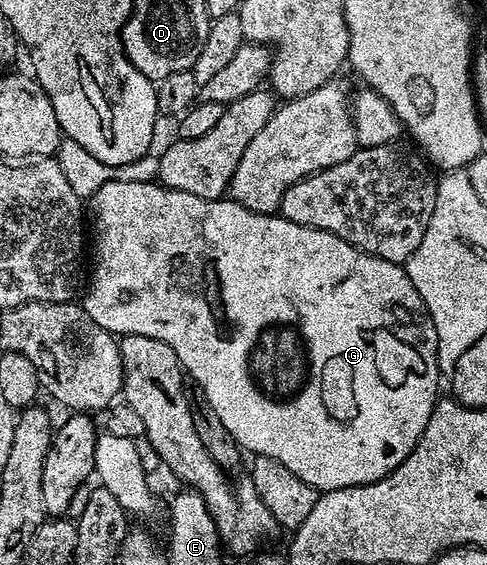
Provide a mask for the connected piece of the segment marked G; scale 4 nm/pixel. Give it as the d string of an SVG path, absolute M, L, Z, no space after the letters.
M110 181L95 192L92 204L94 204L94 271L90 274L90 287L86 290L86 299L81 299L80 302L82 309L88 312L88 316L92 316L92 320L96 320L96 324L100 324L100 328L104 328L112 335L139 334L140 336L148 336L152 340L164 340L164 344L168 344L168 348L172 348L172 352L176 352L178 362L188 375L189 381L200 384L204 396L208 396L208 404L212 404L216 416L220 416L224 428L228 428L228 432L232 432L232 436L243 451L250 453L251 450L251 455L259 458L280 460L280 464L284 464L284 468L288 468L288 472L296 472L296 476L300 476L300 480L304 480L304 484L313 486L319 492L339 490L345 486L363 486L369 482L380 480L391 474L410 455L432 416L434 406L438 403L440 371L438 368L438 349L436 348L436 328L432 324L430 313L426 311L424 300L420 300L420 292L416 292L412 280L406 275L405 269L399 263L380 260L368 252L357 250L352 244L340 240L340 236L332 236L332 232L292 224L287 218L274 214L257 214L251 210L246 210L239 202L235 202L229 197L201 198L192 192L169 190L167 186L161 185L157 181L146 183Z

